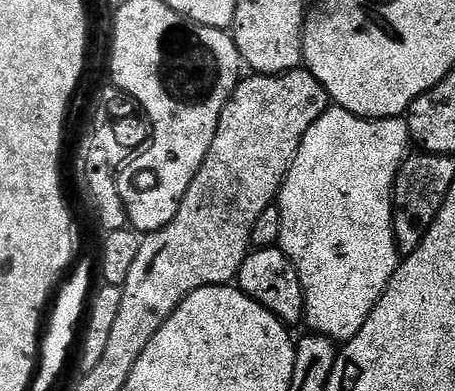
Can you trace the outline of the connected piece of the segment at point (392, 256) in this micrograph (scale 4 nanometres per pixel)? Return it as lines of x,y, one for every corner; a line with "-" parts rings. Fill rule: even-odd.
336,105
321,114
296,144
293,164
279,196
283,217
279,246
305,290
303,323
312,334
327,337
338,345
349,343
363,329
371,309
375,309
396,273
399,256
393,236
393,186
410,151
409,124
404,118
364,119

